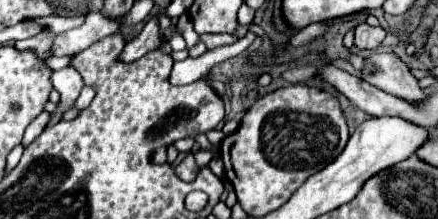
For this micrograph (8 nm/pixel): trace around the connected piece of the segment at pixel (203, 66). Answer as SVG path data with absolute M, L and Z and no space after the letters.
M248 31L242 39L238 39L236 43L232 43L228 47L222 45L222 47L216 47L216 49L208 49L200 57L186 57L184 61L174 63L174 69L170 73L170 83L172 85L188 85L188 83L198 81L216 63L222 63L222 61L226 61L230 57L240 55L248 45L254 43L254 39L256 39L256 33L254 31Z

